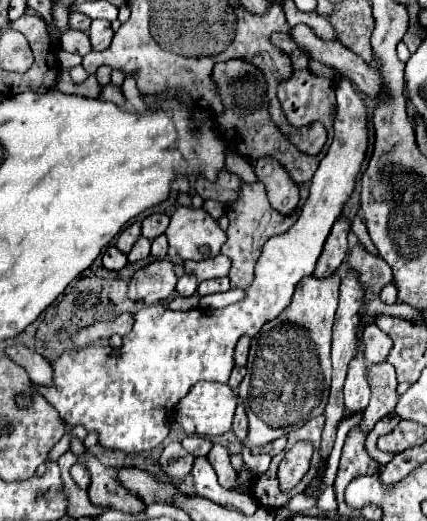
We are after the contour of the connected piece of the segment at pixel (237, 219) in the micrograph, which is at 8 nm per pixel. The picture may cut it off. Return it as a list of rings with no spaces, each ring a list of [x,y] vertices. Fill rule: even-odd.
[[[257,180],[253,184],[247,184],[247,182],[241,182],[241,190],[239,190],[239,198],[231,204],[227,204],[227,218],[229,218],[229,228],[227,228],[227,242],[223,244],[221,248],[221,254],[225,254],[227,258],[231,258],[231,270],[229,270],[229,280],[231,284],[235,284],[237,288],[247,288],[253,278],[255,278],[255,264],[261,256],[261,250],[263,250],[263,244],[275,236],[275,234],[283,234],[287,232],[293,222],[299,218],[301,214],[301,208],[303,204],[307,202],[309,198],[309,184],[303,184],[299,186],[299,192],[301,192],[301,200],[299,200],[299,206],[295,208],[293,214],[289,216],[283,216],[281,212],[277,212],[273,206],[271,206],[264,184]]]

